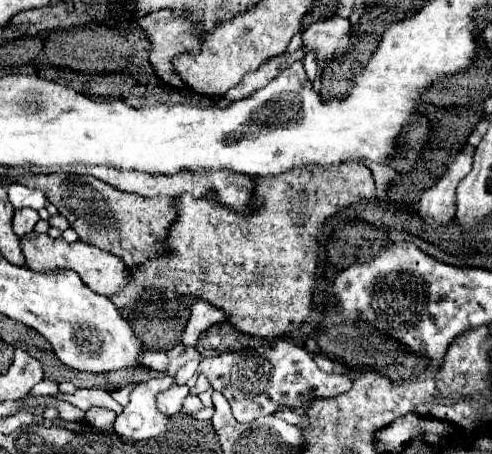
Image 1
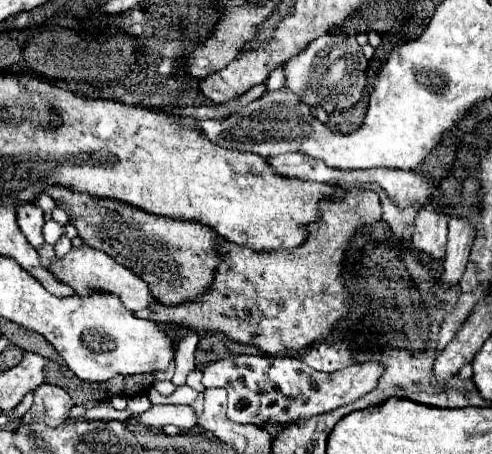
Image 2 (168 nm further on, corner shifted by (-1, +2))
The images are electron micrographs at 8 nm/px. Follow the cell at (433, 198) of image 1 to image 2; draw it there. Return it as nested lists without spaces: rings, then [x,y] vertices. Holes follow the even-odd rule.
[[[419,209],[415,217],[415,231],[411,237],[413,249],[429,253],[435,259],[445,255],[449,215],[435,209]]]

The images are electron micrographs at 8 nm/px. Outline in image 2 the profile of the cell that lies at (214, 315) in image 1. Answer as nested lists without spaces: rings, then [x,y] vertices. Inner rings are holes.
[[[187,329],[187,335],[175,345],[175,363],[177,363],[177,367],[175,367],[175,375],[171,379],[175,385],[183,385],[187,373],[195,369],[193,353],[195,353],[197,343],[199,343],[199,333],[195,329]]]

